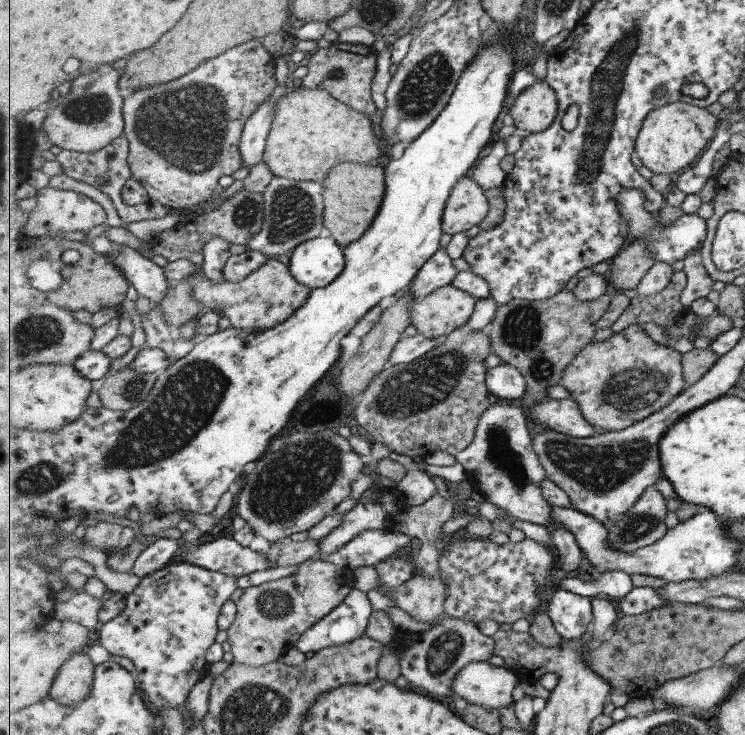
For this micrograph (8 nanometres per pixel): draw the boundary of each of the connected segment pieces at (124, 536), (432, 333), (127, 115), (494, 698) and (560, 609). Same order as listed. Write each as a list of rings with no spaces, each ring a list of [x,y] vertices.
[[[103,521],[94,527],[88,527],[83,539],[97,548],[103,548],[103,550],[111,547],[119,547],[121,550],[125,550],[135,537],[137,538],[137,532],[133,532],[131,528]]]
[[[447,285],[414,304],[412,325],[430,339],[444,340],[457,328],[468,324],[477,302],[467,291]]]
[[[253,39],[225,54],[209,59],[179,80],[135,89],[124,99],[124,118],[130,140],[128,161],[132,176],[146,186],[153,202],[181,210],[209,200],[219,190],[221,176],[235,174],[244,166],[240,144],[247,121],[278,87],[275,58],[262,39]]]
[[[487,661],[470,662],[454,678],[454,692],[469,704],[492,709],[513,705],[513,692],[523,676],[509,667],[494,666]]]
[[[567,589],[556,590],[547,606],[547,611],[557,632],[567,640],[587,636],[594,622],[592,600]]]

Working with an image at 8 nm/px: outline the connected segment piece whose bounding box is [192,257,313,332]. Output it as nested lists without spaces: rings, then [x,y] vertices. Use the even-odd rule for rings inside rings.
[[[271,257],[258,271],[238,283],[227,280],[216,283],[205,278],[197,280],[192,295],[208,310],[223,313],[233,326],[251,332],[269,330],[291,318],[306,303],[312,290],[291,274],[285,259]]]

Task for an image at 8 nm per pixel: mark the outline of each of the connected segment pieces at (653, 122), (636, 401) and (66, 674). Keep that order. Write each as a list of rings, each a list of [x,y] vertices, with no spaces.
[[[685,101],[670,102],[654,108],[646,118],[636,142],[636,154],[642,164],[654,174],[668,174],[672,177],[689,168],[706,152],[709,142],[716,136],[721,117],[716,117],[706,107]]]
[[[628,326],[604,341],[591,341],[563,373],[561,386],[576,400],[583,416],[600,433],[628,429],[635,423],[671,404],[688,386],[682,363],[683,354],[659,344],[647,334],[645,326]]]
[[[86,649],[75,653],[55,677],[50,697],[67,706],[82,703],[90,695],[95,669]]]

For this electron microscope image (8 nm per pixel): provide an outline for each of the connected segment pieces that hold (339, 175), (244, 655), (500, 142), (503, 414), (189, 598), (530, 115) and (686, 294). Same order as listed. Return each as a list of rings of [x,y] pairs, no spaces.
[[[344,162],[334,166],[326,180],[322,182],[325,231],[343,248],[353,245],[371,226],[373,218],[377,216],[377,212],[380,212],[385,200],[386,182],[384,166],[356,162]]]
[[[321,556],[313,557],[312,559],[306,560],[304,563],[298,565],[298,571],[293,575],[287,575],[286,577],[261,583],[254,587],[249,587],[244,590],[243,596],[237,602],[238,613],[235,622],[228,628],[228,644],[230,645],[230,652],[234,657],[234,662],[240,662],[241,664],[253,665],[254,667],[262,667],[270,665],[271,663],[277,662],[280,656],[283,656],[289,650],[303,638],[303,635],[311,628],[314,627],[319,621],[322,621],[328,614],[331,614],[333,610],[337,609],[339,605],[343,604],[343,601],[349,596],[350,592],[355,588],[354,571],[350,567],[340,567],[331,561],[324,561]]]
[[[499,138],[492,146],[492,151],[483,159],[477,162],[477,165],[471,171],[472,178],[483,190],[493,190],[502,188],[506,176],[501,165],[503,158],[508,157],[507,142],[504,138]]]
[[[494,400],[483,413],[477,425],[475,440],[457,456],[465,468],[467,481],[476,484],[491,502],[506,511],[510,518],[526,520],[553,530],[554,546],[559,550],[560,567],[567,572],[575,572],[583,566],[584,552],[574,533],[559,527],[552,516],[553,506],[542,497],[540,482],[547,477],[541,457],[534,447],[534,434],[530,419],[523,404],[513,401]]]
[[[169,562],[165,564],[162,569],[150,573],[142,578],[139,586],[130,594],[125,597],[125,607],[116,615],[115,618],[101,624],[97,630],[100,645],[107,650],[110,655],[117,655],[120,657],[127,658],[134,663],[135,669],[137,671],[137,679],[141,682],[139,687],[140,690],[145,695],[145,702],[149,710],[153,710],[154,714],[159,716],[163,709],[156,709],[157,707],[164,708],[174,708],[181,709],[185,707],[187,700],[189,700],[189,694],[193,690],[193,686],[205,676],[208,672],[209,664],[207,663],[207,653],[209,648],[215,644],[215,638],[217,638],[217,632],[220,628],[218,627],[218,620],[222,613],[222,608],[226,605],[226,602],[233,598],[233,594],[237,592],[237,587],[235,585],[236,577],[225,574],[221,571],[214,571],[213,569],[208,569],[207,567],[202,567],[195,565],[193,563],[181,563],[181,562]]]
[[[545,80],[526,88],[517,96],[510,112],[519,133],[547,130],[558,117],[559,102],[555,89]]]
[[[693,249],[683,258],[683,272],[687,274],[687,288],[681,294],[681,302],[689,308],[695,300],[705,298],[713,290],[714,278],[701,262],[700,249]]]

